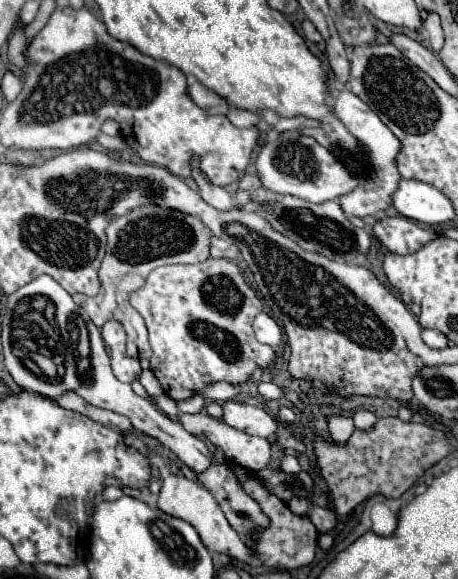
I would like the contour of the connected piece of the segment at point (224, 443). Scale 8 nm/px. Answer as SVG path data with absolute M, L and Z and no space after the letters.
M179 412L179 422L189 434L201 438L205 436L207 442L221 446L225 456L229 456L229 460L241 464L243 468L259 472L269 466L271 444L265 438L237 432L235 428L229 428L225 422L215 420L205 412L197 412L197 414Z

